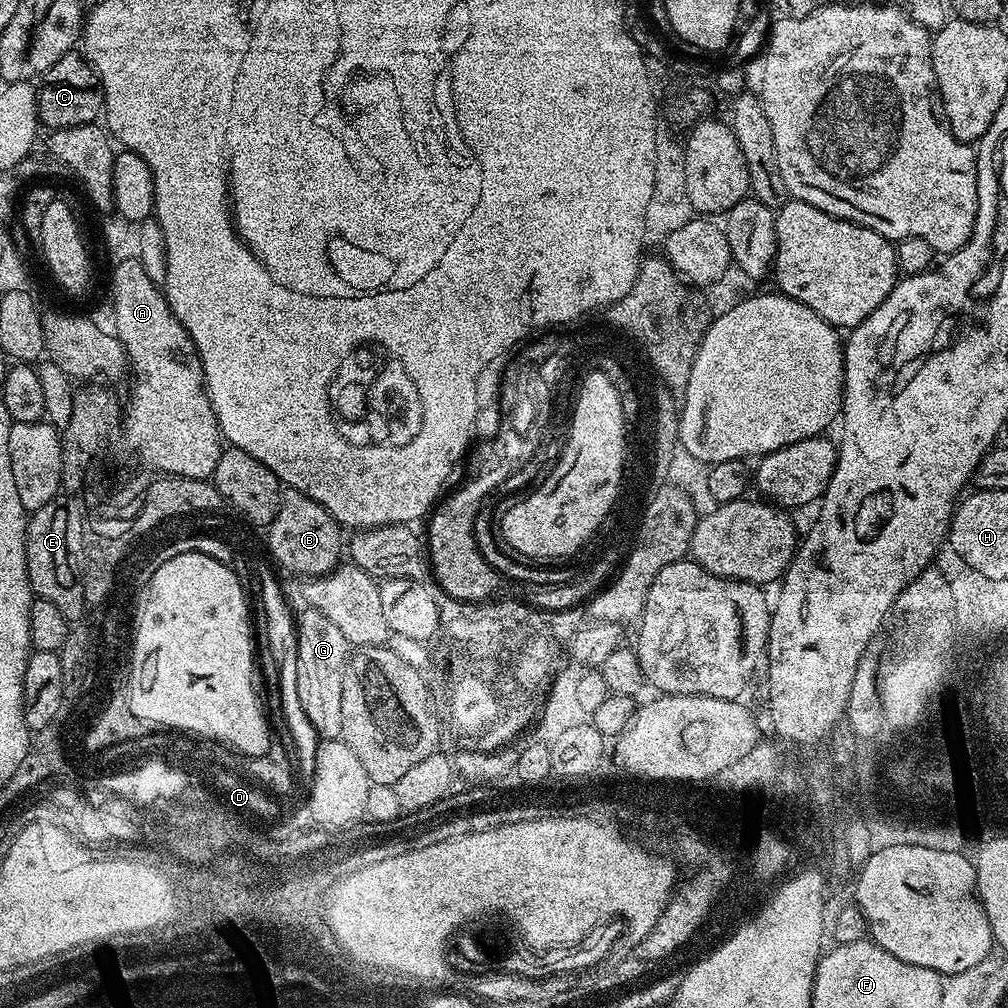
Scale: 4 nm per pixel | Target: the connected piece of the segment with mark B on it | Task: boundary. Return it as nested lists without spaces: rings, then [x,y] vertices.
[[[289,491],[281,499],[280,509],[271,524],[267,525],[268,548],[272,556],[288,572],[297,572],[300,578],[324,576],[341,563],[341,525],[314,498],[301,492]]]

